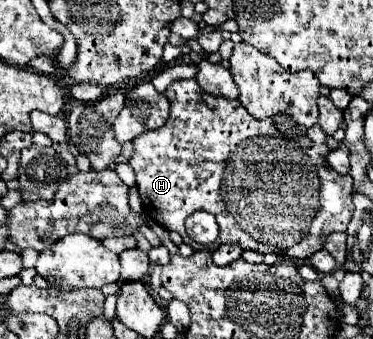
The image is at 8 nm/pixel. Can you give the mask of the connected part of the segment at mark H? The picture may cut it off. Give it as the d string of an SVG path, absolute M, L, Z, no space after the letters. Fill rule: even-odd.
M195 79L175 81L167 87L165 97L171 103L167 123L157 131L135 137L133 157L129 159L143 199L143 211L149 219L167 231L177 231L183 237L183 243L191 245L195 251L215 251L219 245L239 243L243 249L277 253L283 259L307 259L311 253L323 249L323 241L329 233L347 231L353 215L353 179L335 173L327 165L325 155L329 149L325 143L313 143L307 135L283 135L271 119L259 121L251 117L239 101L205 93ZM193 211L209 211L215 215L219 237L213 243L201 245L187 235L185 219Z

